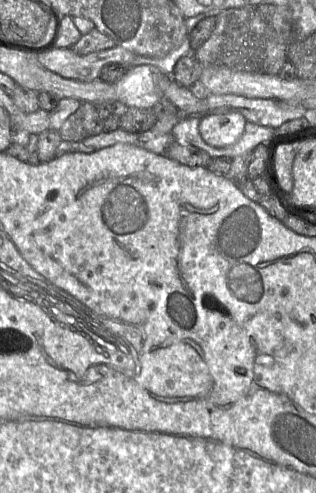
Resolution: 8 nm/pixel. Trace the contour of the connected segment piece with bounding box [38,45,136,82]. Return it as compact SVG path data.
M121 47L96 51L87 55L78 55L69 48L54 48L38 54L39 63L47 70L61 77L91 82L99 79L101 69L110 63L131 66L134 53Z

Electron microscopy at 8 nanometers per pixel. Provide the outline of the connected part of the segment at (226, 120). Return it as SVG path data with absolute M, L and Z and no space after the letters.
M237 112L207 114L200 118L199 132L208 145L224 148L241 138L246 123L246 118Z

